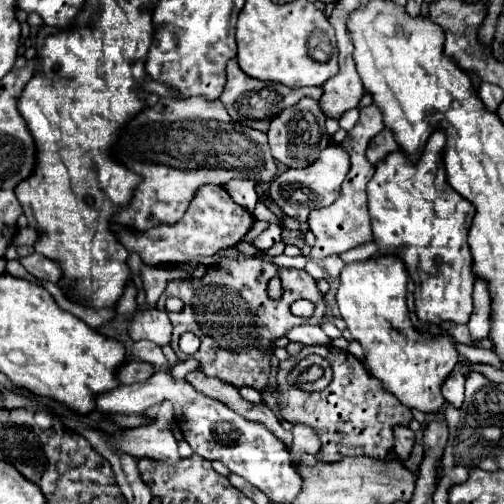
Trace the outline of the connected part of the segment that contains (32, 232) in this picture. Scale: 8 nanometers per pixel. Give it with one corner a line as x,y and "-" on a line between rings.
24,227
14,237
14,245
34,245
36,241
38,241
38,233
34,227

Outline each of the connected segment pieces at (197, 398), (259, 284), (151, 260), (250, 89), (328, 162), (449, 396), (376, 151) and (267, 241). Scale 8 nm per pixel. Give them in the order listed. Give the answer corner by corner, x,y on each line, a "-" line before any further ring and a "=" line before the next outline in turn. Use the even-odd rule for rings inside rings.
170,369
156,371
144,383
122,385
112,393
100,395
96,403
102,411
118,411
130,415
146,411
148,407
156,405
156,401
170,401
174,405
174,419
178,421
184,439
196,455
208,461
224,463
232,473
244,477
248,483
260,489
272,503
292,503
298,497
302,479
292,467
286,443
278,441
278,437
264,429
264,425
238,417
238,413
228,409
222,401
204,397
204,393
192,389
188,381
174,379
=
264,255
254,257
224,257
220,267
208,269
208,273
202,279
190,279
190,281
172,281
168,283
166,291
160,297
160,305
156,305
160,311
166,311
164,303
168,297
178,297
184,301
182,313
168,313
174,333
170,347
178,355
178,359
186,361
188,357
198,359
202,363
202,371
210,377
218,377
222,381
228,381
236,387
250,385
258,391
262,391
268,385
270,379
270,355
268,349
274,345
278,337
286,333
286,329
292,329
296,325
302,325
304,319
292,315
290,305
298,299
312,301
318,309
314,309
314,325
320,325
324,321
326,303
322,293
316,287
316,281
306,273
298,269
276,269
272,263
270,267
258,267
258,263
270,263
-
274,275
280,275
284,293
278,301
268,301
268,281
-
258,299
262,305
264,315
274,315
276,311
288,311
290,315
286,319
270,319
270,321
258,321
-
184,331
192,331
200,341
200,351
194,355
184,355
178,349
178,339
=
204,185
176,225
158,225
136,235
132,235
132,231
120,231
116,233
116,237
122,245
126,245
128,253
138,253
146,265
184,265
194,263
200,257
212,257
222,249
234,247
244,239
252,223
254,217
240,205
236,205
224,187
=
230,59
228,61
228,67
226,67
226,75
228,75
228,81
226,81
226,87
224,87
224,93
220,97
220,101
224,103
226,111
230,113
230,117
242,125
248,125
248,127
254,127
254,129
260,129
260,131
268,131
268,125
270,121
286,107
292,107
296,105
302,97
312,97
316,101
320,101
322,97
322,89
320,87
286,87
286,85
280,85
280,83
272,83
272,81
258,81
258,79
252,79
248,77
236,63
236,59
=
327,117
326,130
330,135
330,145
324,153
320,153
318,161
312,163
306,169
288,169
284,173
280,173
278,177
274,177
274,181
270,183
270,197
272,201
292,219
296,221
306,221
310,211
320,209
320,207
328,207
332,205
338,197
340,197
340,185
350,169
350,157
348,153
332,141
332,135
340,128
338,120
=
454,371
442,385
442,395
444,399
450,403
450,405
456,405
460,407
462,401
464,401
464,377
=
384,129
380,135
374,137
374,141
370,143
370,149
366,151
366,157
370,163
380,163
386,155
390,155
392,151
398,149
398,143
394,141
392,133
388,133
388,129
=
270,223
268,229
264,233
260,233
260,237
254,239
254,247
258,247
258,249
272,247
274,243
280,241
280,233
282,233
282,227
278,223

